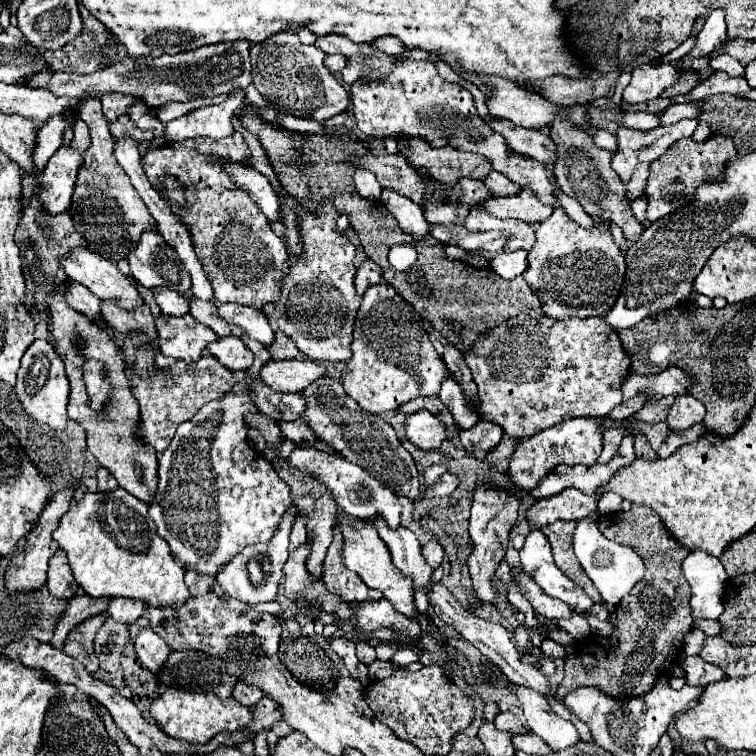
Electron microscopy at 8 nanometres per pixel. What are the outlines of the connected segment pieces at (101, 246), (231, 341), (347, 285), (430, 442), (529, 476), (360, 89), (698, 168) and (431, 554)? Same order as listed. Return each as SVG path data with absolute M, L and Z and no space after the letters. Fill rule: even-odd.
M89 94L81 98L81 120L85 120L91 130L91 146L83 154L83 166L77 174L69 214L75 230L95 254L119 262L127 258L131 250L135 250L143 232L157 232L157 222L149 214L137 190L133 190L133 184L129 182L125 170L121 170L121 166L113 158L113 138L109 132L109 124L101 114L101 102L97 98Z
M235 336L219 338L217 342L209 344L207 350L229 370L249 370L253 362L253 352L241 342L241 338Z
M289 196L301 214L301 232L305 234L305 258L295 260L289 256L289 272L283 278L281 298L273 306L265 306L265 314L273 330L285 332L297 348L311 360L331 360L347 364L353 356L353 324L361 306L361 296L355 292L355 246L335 230L337 212L333 206L323 204L319 212L307 212L305 206Z
M419 410L411 416L407 416L405 432L407 432L407 438L411 440L411 444L421 450L439 450L441 442L447 438L445 424L427 410Z
M637 396L633 400L625 400L619 406L615 406L615 410L611 410L607 416L603 418L571 418L571 420L563 420L557 422L555 426L551 426L549 430L543 430L541 434L535 434L529 440L521 440L515 448L515 452L511 454L511 462L509 462L509 478L511 482L523 490L529 492L533 486L537 486L537 482L541 478L545 478L545 474L549 474L549 470L553 470L553 466L565 464L565 466L577 466L577 464L585 464L585 466L593 466L603 450L603 430L607 420L625 420L627 416L631 416L633 412L641 410L645 404L645 398Z
M405 58L385 78L357 80L351 84L351 100L357 126L363 134L377 138L399 134L417 136L427 140L431 148L453 146L455 150L481 154L491 162L493 170L505 174L521 188L531 190L539 202L559 208L555 194L555 174L533 158L509 154L507 140L477 114L471 92L459 84L443 80L431 62Z
M713 134L705 142L693 142L691 138L679 140L673 148L669 148L669 152L665 156L661 156L651 166L651 174L647 180L647 198L649 198L647 218L649 218L649 222L671 214L679 206L683 206L685 200L689 202L693 198L693 190L699 184L703 184L705 178L709 178L709 176L721 178L721 174L725 172L727 158L733 158L733 156L737 156L733 140L725 138L723 134Z
M437 538L429 540L427 544L423 544L421 554L425 556L425 560L427 560L427 564L429 564L431 568L439 568L439 566L441 566L441 560L443 560L443 548L441 548L441 544L437 542Z

